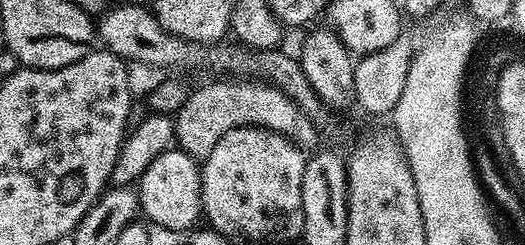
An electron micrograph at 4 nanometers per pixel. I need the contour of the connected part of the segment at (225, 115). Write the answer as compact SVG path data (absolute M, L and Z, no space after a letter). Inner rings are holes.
M231 80L235 82L209 82L206 86L196 87L189 99L173 118L173 137L176 145L193 158L204 160L231 132L240 126L262 126L290 138L296 146L309 152L318 145L319 127L300 110L295 99L289 99L281 89L266 81ZM313 146L313 147L312 147Z

